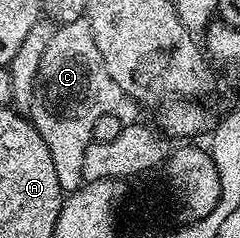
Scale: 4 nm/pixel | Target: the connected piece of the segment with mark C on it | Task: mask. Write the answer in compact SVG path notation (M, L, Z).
M88 19L60 24L55 37L51 37L51 45L47 45L47 53L43 53L33 106L27 115L39 137L47 141L47 149L51 149L51 161L55 164L62 192L72 193L82 186L85 179L83 156L93 142L95 121L114 114L121 102L121 90L111 81L111 73L107 73L103 53L99 53L99 45L95 45L95 33Z

